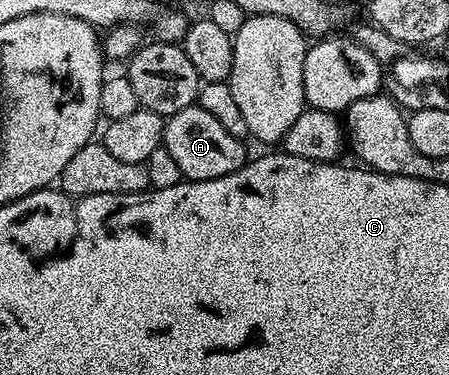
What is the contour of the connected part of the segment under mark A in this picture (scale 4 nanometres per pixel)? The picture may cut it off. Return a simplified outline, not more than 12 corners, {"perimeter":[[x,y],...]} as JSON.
{"perimeter":[[199,105],[164,122],[181,178],[209,181],[249,160]]}

